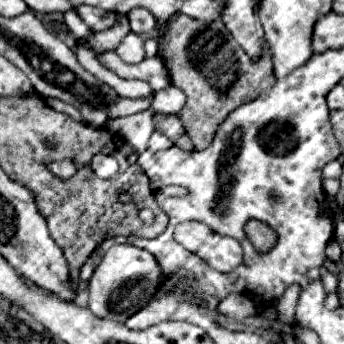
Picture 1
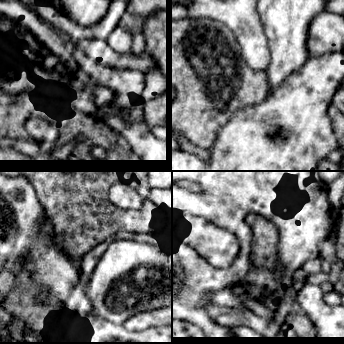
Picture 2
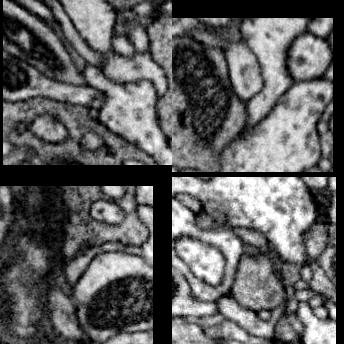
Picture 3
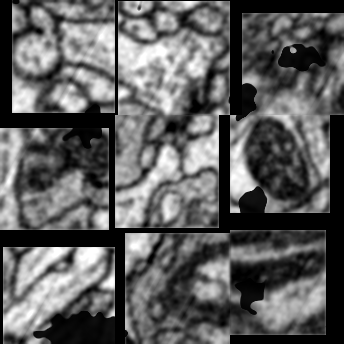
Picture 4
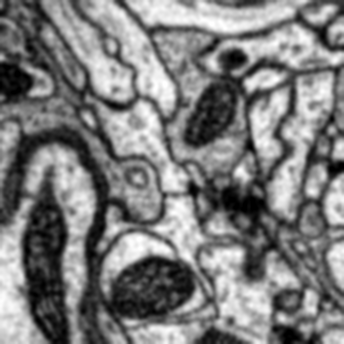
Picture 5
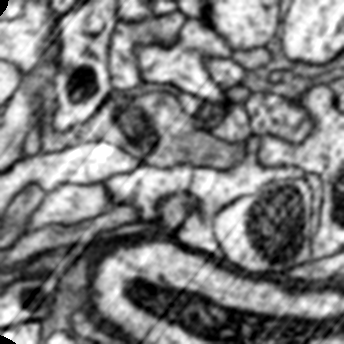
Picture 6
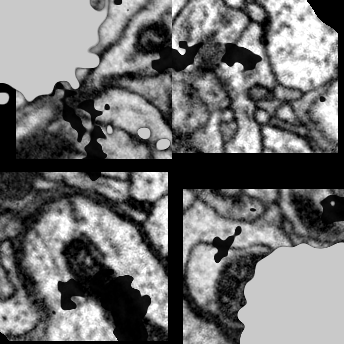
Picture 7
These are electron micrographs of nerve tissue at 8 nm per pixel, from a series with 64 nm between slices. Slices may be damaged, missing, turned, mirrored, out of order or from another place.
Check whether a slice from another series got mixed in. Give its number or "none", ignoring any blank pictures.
none

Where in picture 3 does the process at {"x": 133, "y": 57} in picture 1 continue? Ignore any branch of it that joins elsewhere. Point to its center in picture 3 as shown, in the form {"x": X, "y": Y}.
{"x": 124, "y": 48}

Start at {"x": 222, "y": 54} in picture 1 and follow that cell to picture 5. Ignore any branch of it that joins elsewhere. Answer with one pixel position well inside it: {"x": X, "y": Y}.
{"x": 210, "y": 127}

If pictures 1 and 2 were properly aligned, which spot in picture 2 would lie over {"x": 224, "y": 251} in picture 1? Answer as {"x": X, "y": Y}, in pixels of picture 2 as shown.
{"x": 224, "y": 243}

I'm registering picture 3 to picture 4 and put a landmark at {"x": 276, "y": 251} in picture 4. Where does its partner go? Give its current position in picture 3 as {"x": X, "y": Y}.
{"x": 46, "y": 293}

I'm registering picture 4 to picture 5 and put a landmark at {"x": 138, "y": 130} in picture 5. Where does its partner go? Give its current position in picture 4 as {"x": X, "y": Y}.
{"x": 125, "y": 210}

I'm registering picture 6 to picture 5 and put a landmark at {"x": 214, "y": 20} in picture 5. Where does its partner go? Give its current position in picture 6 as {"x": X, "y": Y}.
{"x": 39, "y": 87}

